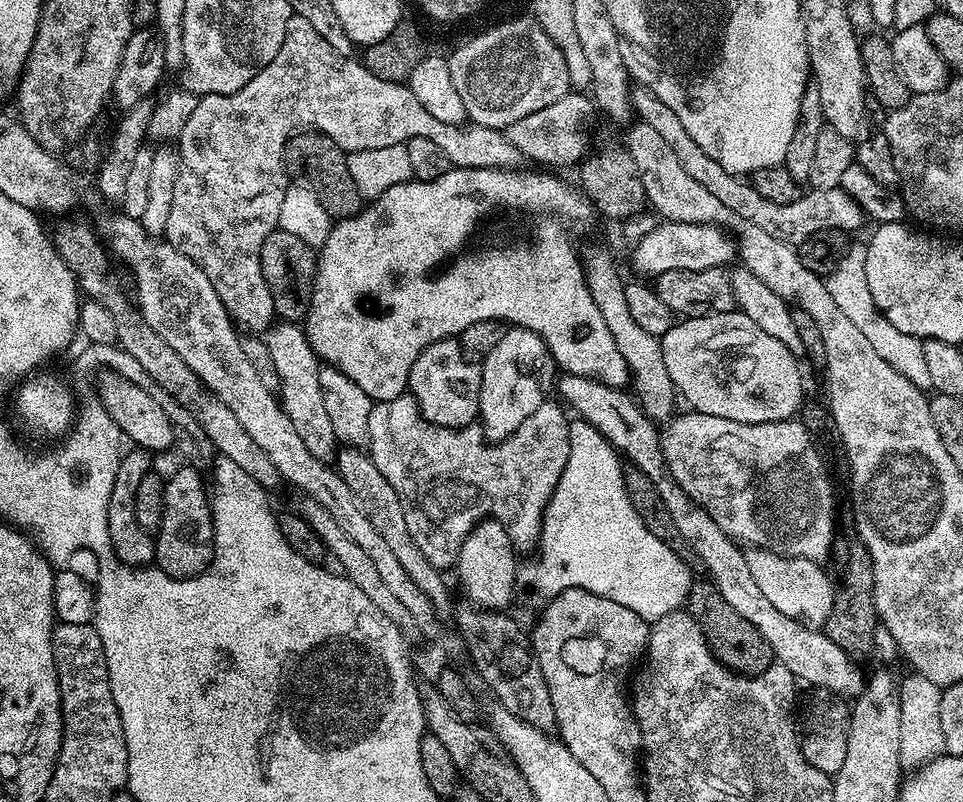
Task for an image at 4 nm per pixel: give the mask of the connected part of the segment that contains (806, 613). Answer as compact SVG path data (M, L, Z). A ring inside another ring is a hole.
M752 548L747 553L748 565L750 566L750 574L754 574L754 582L758 586L758 590L762 590L762 594L779 612L786 614L790 618L799 620L801 624L809 626L823 626L828 621L828 615L832 609L832 589L833 581L828 580L828 576L823 572L821 565L814 560L806 558L794 558L793 556L783 556L777 552L767 552L764 548Z

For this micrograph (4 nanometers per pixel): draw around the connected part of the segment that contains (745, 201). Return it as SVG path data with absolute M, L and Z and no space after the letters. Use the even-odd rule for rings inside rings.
M633 87L632 110L643 123L649 124L669 144L670 150L674 150L678 162L682 162L686 174L690 174L690 178L694 178L694 182L706 186L706 190L710 190L710 194L714 194L714 198L718 198L718 202L722 202L722 206L734 210L734 214L738 214L738 218L746 218L746 222L754 222L754 226L766 230L766 234L772 235L773 238L799 246L803 240L810 238L810 234L818 234L818 230L837 228L852 234L855 233L855 228L866 224L865 214L858 206L858 202L854 202L854 198L850 198L850 194L843 192L840 187L830 190L812 188L805 191L794 202L785 204L775 204L762 198L762 194L758 194L758 190L754 190L754 186L747 179L735 176L733 172L722 170L720 164L715 164L706 152L694 142L694 138L690 134L686 134L686 128L682 126L682 122L678 122L678 114L674 114L674 110L670 110L670 106L666 106L666 102L658 99L648 88Z

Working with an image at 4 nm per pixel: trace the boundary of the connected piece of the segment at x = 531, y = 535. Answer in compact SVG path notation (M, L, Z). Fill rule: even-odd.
M410 394L373 403L367 451L374 466L382 470L382 478L394 486L398 502L402 502L410 538L418 542L418 550L430 558L435 568L451 569L459 558L462 544L472 527L489 518L504 527L516 549L535 549L539 545L544 509L548 507L558 480L562 478L562 470L566 470L566 462L570 458L570 420L569 417L564 417L565 409L559 403L556 404L545 402L538 406L538 410L534 410L534 414L530 414L530 418L526 418L526 422L522 422L514 434L491 444L479 423L468 424L464 428L443 428L431 424L420 413L418 402Z

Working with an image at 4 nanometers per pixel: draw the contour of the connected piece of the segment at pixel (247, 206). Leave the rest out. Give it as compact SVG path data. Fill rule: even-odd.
M292 15L286 26L286 38L282 42L282 50L278 50L278 54L274 54L272 61L254 78L250 78L250 82L246 82L246 86L242 86L242 90L238 90L234 94L210 94L197 99L194 114L190 114L186 126L182 126L182 134L178 138L178 151L180 153L178 182L174 186L174 203L170 209L170 219L166 222L166 230L163 235L163 239L173 244L178 250L182 250L182 254L186 254L186 258L195 262L206 274L206 278L210 278L214 290L218 290L218 298L222 298L222 302L228 307L228 313L232 315L233 321L241 329L246 328L244 330L252 334L263 333L277 319L272 291L262 274L260 251L262 250L262 242L266 242L266 238L270 238L274 229L280 227L282 198L286 198L286 190L290 183L288 170L284 167L284 147L303 128L315 130L321 132L323 136L328 136L346 154L358 150L382 150L382 146L405 145L410 138L430 138L430 142L438 145L446 153L446 158L450 158L453 166L458 168L511 168L516 170L526 160L523 153L518 150L518 146L514 146L514 142L510 142L508 135L501 129L487 128L481 124L471 122L451 124L434 118L434 114L430 114L430 110L426 110L426 106L422 106L422 102L418 102L418 98L414 98L414 94L409 90L407 83L384 80L381 76L375 76L359 59L338 54L338 50L334 50L334 46L330 46L330 42L326 42L326 38L322 38L322 34L318 34L318 30L314 30L314 26L310 26L310 22L306 22L306 18Z

